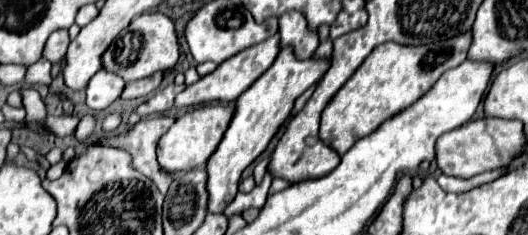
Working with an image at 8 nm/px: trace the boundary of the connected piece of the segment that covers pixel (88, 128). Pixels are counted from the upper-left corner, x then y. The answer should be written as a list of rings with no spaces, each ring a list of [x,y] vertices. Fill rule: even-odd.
[[[85,114],[85,116],[81,118],[81,122],[79,122],[79,126],[77,126],[75,138],[85,144],[85,142],[89,140],[89,136],[95,132],[95,124],[97,124],[97,118],[91,116],[91,114]]]

